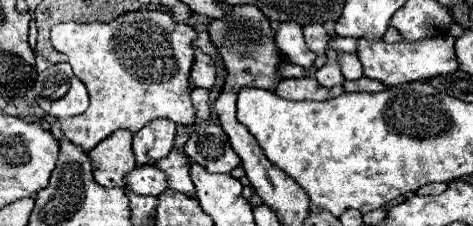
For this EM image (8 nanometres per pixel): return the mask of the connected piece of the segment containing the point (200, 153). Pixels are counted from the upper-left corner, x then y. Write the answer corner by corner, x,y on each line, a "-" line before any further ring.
210,124
190,136
184,154
208,172
232,172
240,164
240,156
228,144
228,136
218,124

